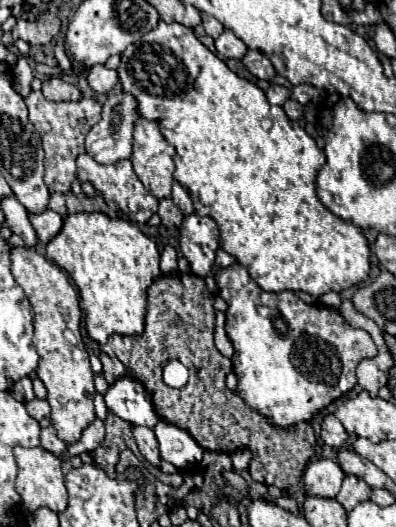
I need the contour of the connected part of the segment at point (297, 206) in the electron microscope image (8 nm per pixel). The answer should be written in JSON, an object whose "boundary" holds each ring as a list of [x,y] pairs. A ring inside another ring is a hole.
{"boundary":[[[160,21],[152,31],[148,31],[142,39],[138,39],[136,43],[132,43],[124,53],[122,53],[122,61],[118,67],[118,77],[120,77],[120,85],[122,91],[134,95],[136,103],[138,103],[138,111],[144,117],[146,113],[152,113],[152,107],[160,107],[160,119],[156,119],[160,131],[166,137],[166,141],[172,147],[180,147],[180,151],[176,151],[174,155],[174,163],[176,163],[176,171],[174,171],[174,179],[190,193],[190,199],[194,203],[196,215],[208,215],[218,223],[220,229],[220,247],[230,253],[240,265],[244,265],[248,269],[248,273],[252,275],[252,279],[270,293],[280,293],[280,291],[306,291],[312,297],[320,297],[328,291],[342,291],[350,285],[356,285],[360,281],[368,279],[370,273],[370,247],[366,243],[366,237],[362,235],[362,231],[358,227],[354,227],[352,223],[346,223],[342,219],[338,219],[336,215],[332,215],[318,199],[316,195],[316,173],[320,171],[320,167],[324,165],[326,157],[324,151],[320,151],[314,143],[312,137],[306,135],[306,131],[290,121],[284,113],[282,107],[272,107],[264,95],[264,91],[260,87],[256,87],[254,83],[250,83],[248,79],[238,77],[234,71],[230,71],[226,67],[224,61],[220,61],[210,49],[206,49],[194,35],[194,31],[190,27],[184,27],[180,23],[164,23]]]}

